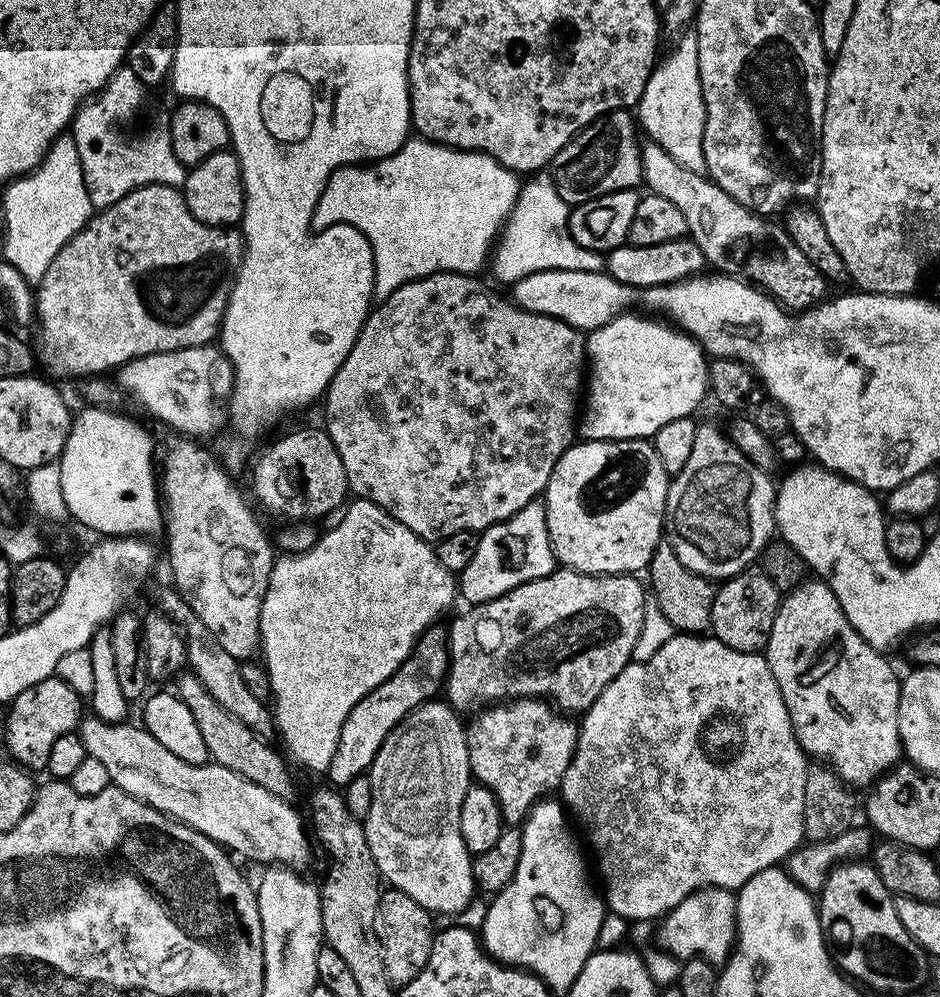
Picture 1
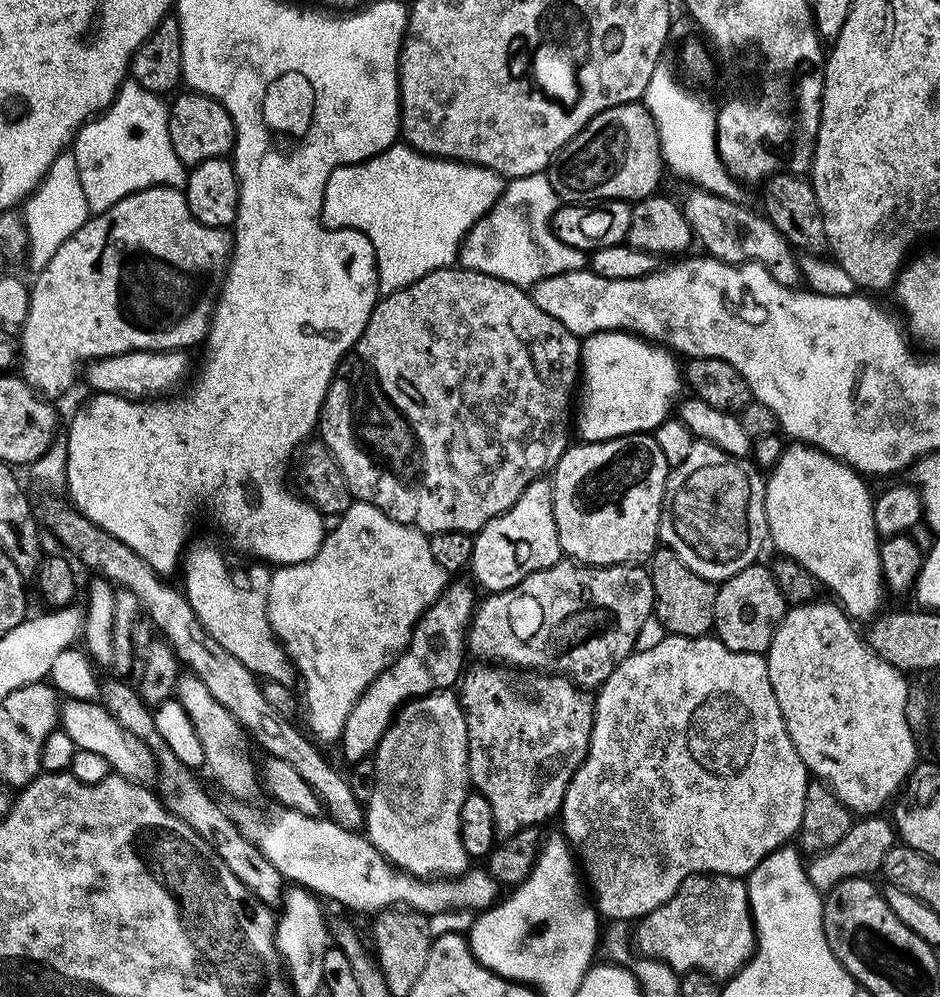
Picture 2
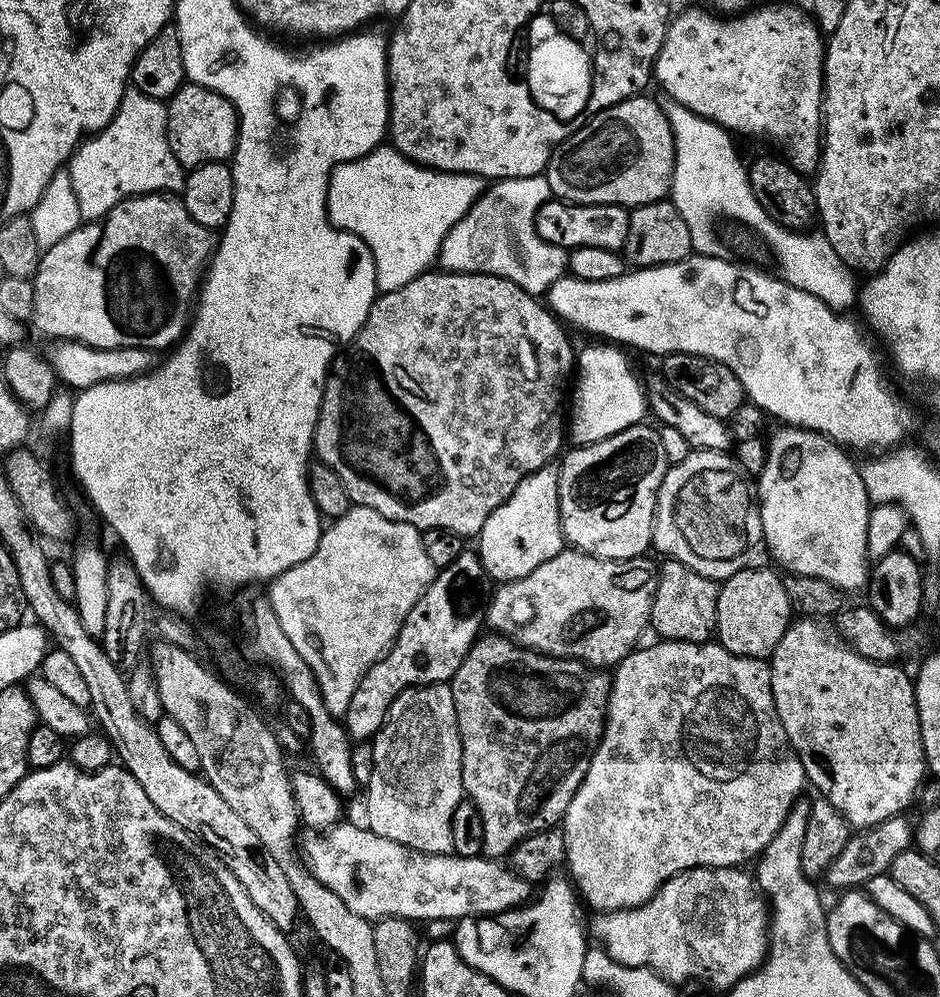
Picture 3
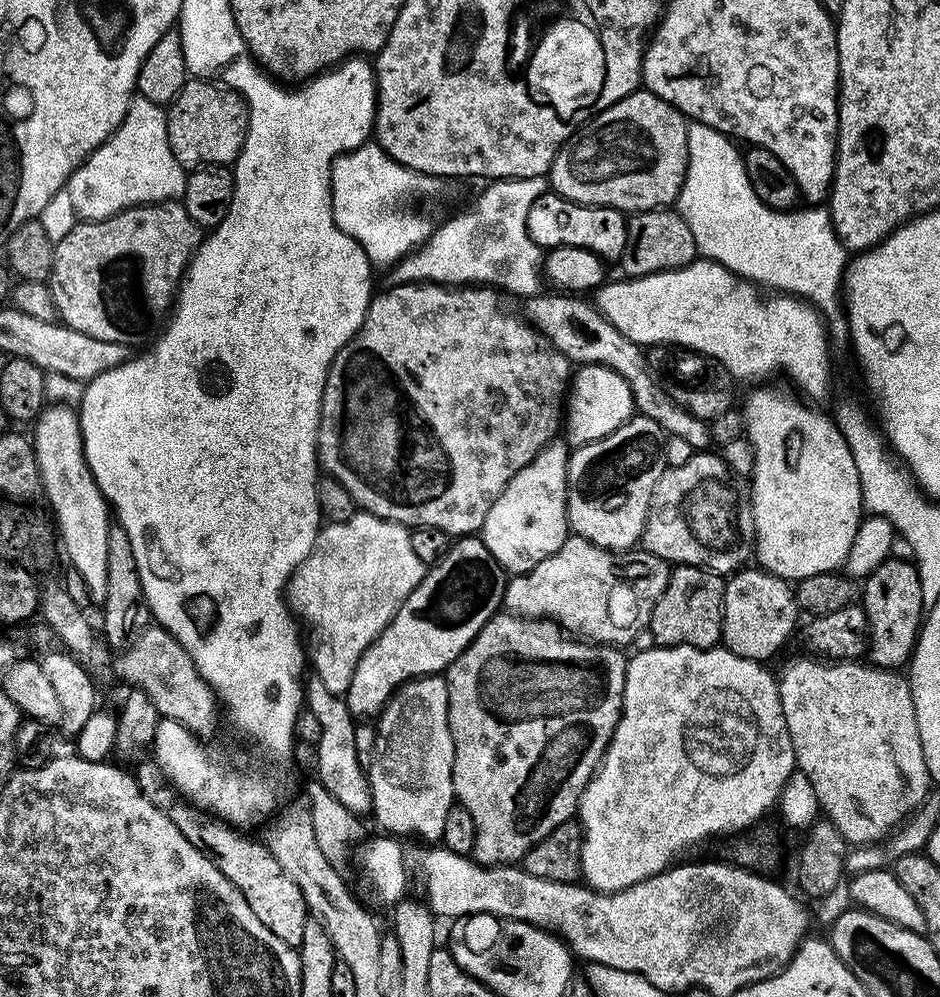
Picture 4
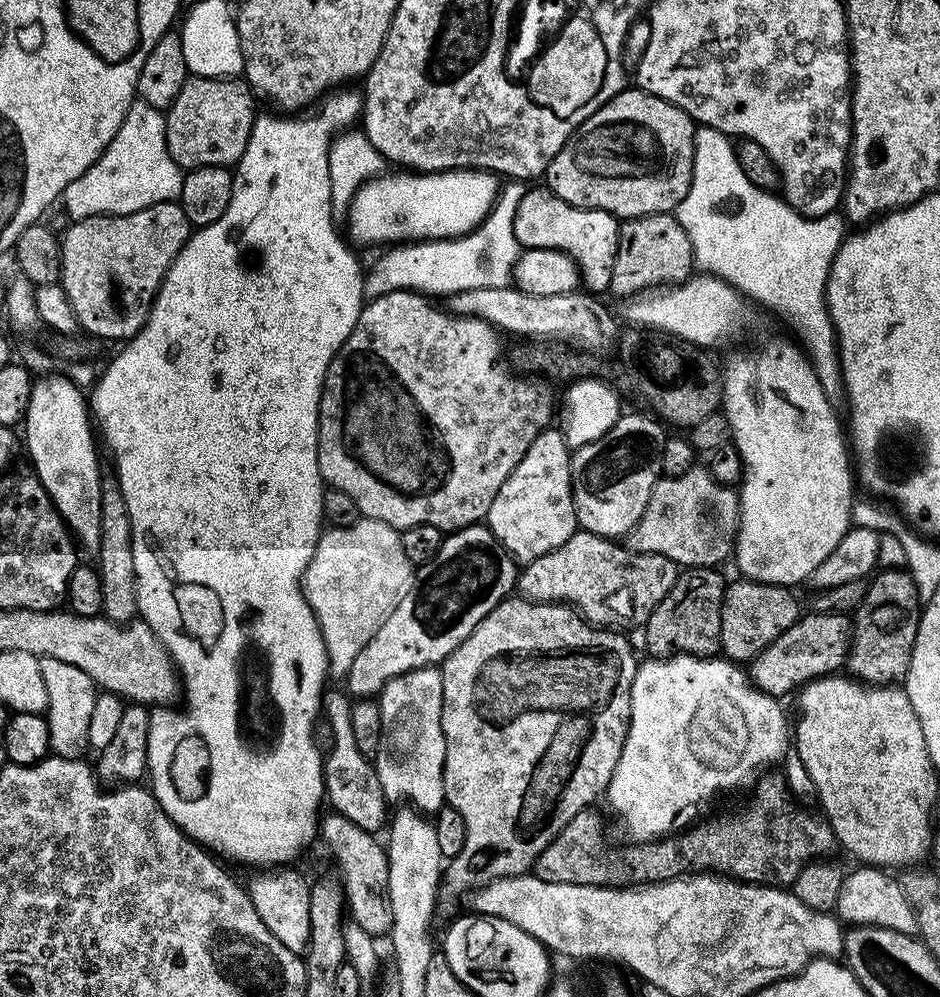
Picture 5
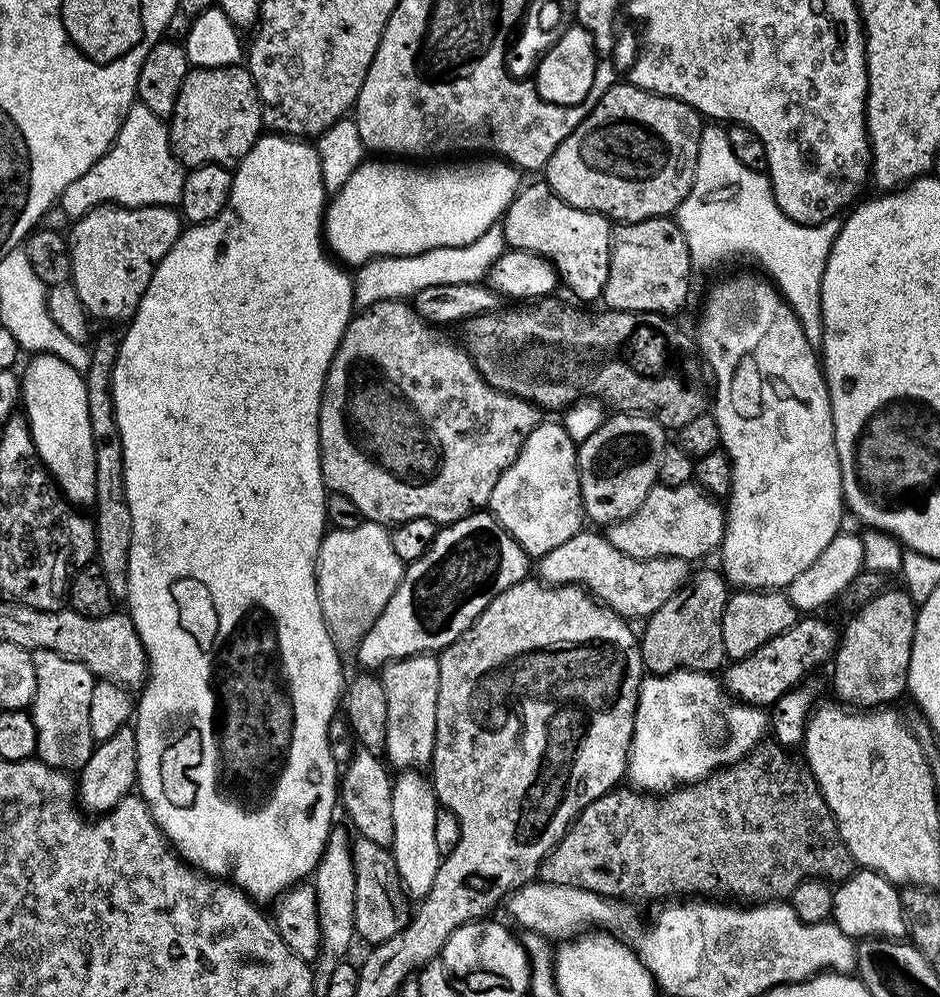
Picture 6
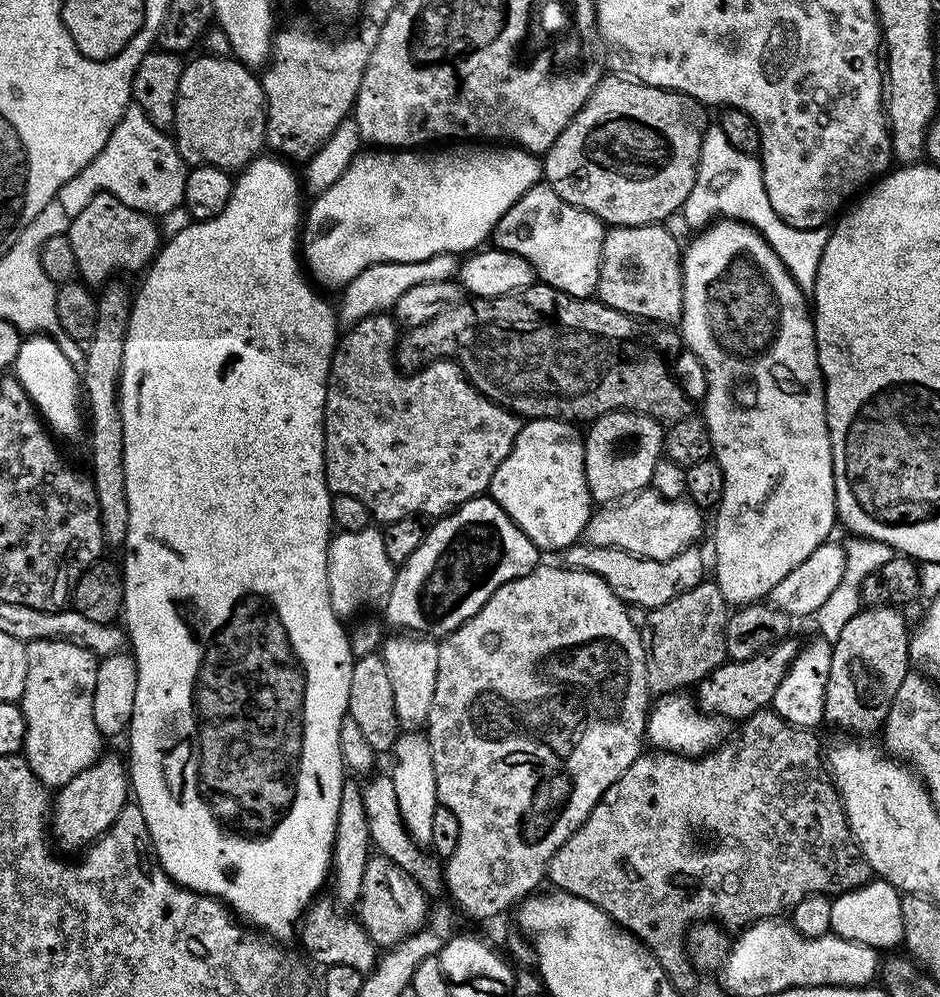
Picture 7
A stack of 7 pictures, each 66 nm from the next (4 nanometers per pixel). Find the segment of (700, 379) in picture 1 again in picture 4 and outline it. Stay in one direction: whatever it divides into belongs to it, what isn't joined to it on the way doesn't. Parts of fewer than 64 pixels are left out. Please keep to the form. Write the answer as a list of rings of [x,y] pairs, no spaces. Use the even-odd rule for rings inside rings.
[[[586,364],[575,369],[566,397],[562,432],[573,449],[609,436],[634,415],[632,388],[614,370],[601,364]]]

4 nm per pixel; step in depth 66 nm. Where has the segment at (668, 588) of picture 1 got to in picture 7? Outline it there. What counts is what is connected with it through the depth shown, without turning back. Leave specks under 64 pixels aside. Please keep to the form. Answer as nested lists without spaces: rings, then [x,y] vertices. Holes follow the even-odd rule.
[[[714,582],[695,584],[690,590],[670,598],[662,606],[651,609],[642,620],[644,648],[648,651],[648,686],[656,694],[672,694],[709,676],[720,664],[728,660],[726,650],[726,626],[730,615],[730,605],[722,598],[722,592]]]

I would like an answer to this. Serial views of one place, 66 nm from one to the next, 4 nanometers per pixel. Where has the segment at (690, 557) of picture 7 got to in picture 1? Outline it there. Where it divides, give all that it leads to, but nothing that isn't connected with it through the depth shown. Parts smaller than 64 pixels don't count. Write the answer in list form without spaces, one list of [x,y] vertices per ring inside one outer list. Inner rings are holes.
[[[561,567],[559,570],[554,571],[549,574],[546,578],[538,578],[537,580],[531,580],[526,582],[522,586],[518,586],[514,590],[510,590],[505,594],[505,596],[499,596],[494,598],[490,602],[485,604],[474,604],[471,605],[467,610],[469,612],[464,612],[456,621],[452,624],[452,629],[449,627],[447,629],[446,635],[448,637],[448,678],[444,681],[444,686],[442,689],[443,695],[446,697],[447,703],[451,704],[453,708],[456,709],[457,713],[465,714],[471,708],[479,709],[481,706],[487,705],[489,702],[504,702],[509,698],[547,698],[557,709],[563,710],[568,714],[580,714],[591,706],[598,697],[602,694],[602,690],[606,690],[606,686],[621,672],[627,664],[633,659],[632,651],[636,648],[636,643],[640,640],[640,631],[644,628],[644,592],[646,596],[646,588],[639,584],[637,577],[632,574],[625,574],[622,576],[591,576],[585,572],[573,572],[571,568]]]

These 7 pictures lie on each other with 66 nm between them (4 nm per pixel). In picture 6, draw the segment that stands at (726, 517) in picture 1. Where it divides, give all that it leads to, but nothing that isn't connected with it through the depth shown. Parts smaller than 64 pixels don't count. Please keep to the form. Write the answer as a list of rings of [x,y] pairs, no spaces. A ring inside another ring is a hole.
[[[657,482],[630,518],[607,525],[606,535],[610,546],[622,550],[622,554],[630,554],[630,558],[677,556],[695,562],[699,556],[719,549],[720,539],[724,537],[725,515],[721,501],[703,492],[695,482],[673,488]]]

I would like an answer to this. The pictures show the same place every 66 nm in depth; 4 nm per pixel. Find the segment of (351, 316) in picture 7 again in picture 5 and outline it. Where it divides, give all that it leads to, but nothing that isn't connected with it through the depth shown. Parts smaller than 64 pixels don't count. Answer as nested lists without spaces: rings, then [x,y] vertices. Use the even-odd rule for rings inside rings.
[[[508,182],[497,195],[488,217],[473,232],[464,236],[453,236],[451,240],[421,240],[404,242],[389,247],[372,265],[367,265],[364,273],[364,299],[382,298],[382,294],[394,294],[398,290],[421,292],[429,298],[447,298],[462,290],[482,290],[483,288],[506,288],[513,283],[516,263],[522,253],[518,238],[514,234],[514,216],[518,214],[518,204],[522,202],[526,188],[520,182]]]

